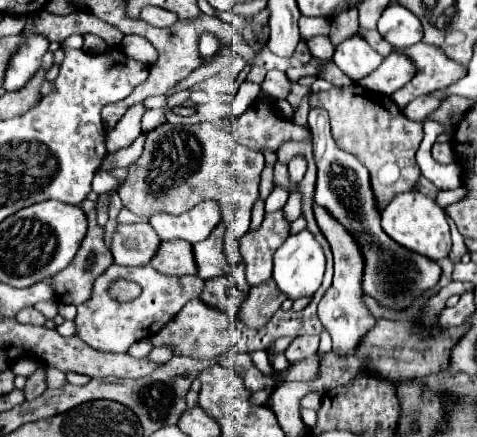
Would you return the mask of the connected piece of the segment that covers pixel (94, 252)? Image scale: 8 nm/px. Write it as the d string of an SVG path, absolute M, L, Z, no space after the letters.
M95 210L87 214L89 230L73 262L53 276L57 300L65 304L83 304L93 292L93 282L113 262L111 252L103 244L103 228L95 222Z

